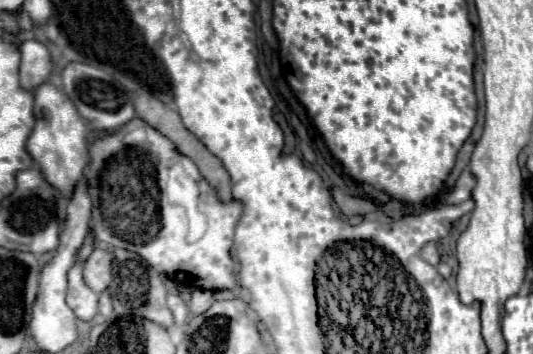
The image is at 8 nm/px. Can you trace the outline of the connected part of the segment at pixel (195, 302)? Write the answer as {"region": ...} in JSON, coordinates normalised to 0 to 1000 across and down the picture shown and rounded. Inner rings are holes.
{"region":[[[362,822],[362,845],[358,845],[358,884],[362,890],[373,890],[373,884],[385,884],[388,873],[396,867],[396,833],[388,822]]]}

